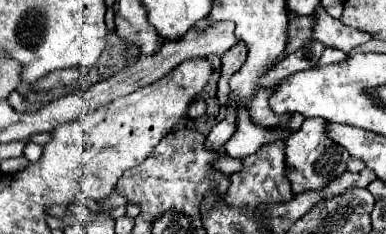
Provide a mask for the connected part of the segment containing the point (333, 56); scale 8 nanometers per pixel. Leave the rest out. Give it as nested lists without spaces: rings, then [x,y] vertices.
[[[325,48],[319,62],[325,62],[325,66],[329,66],[329,64],[335,64],[335,62],[341,62],[343,58],[345,58],[343,52],[339,52],[339,50],[335,50],[335,48]]]

